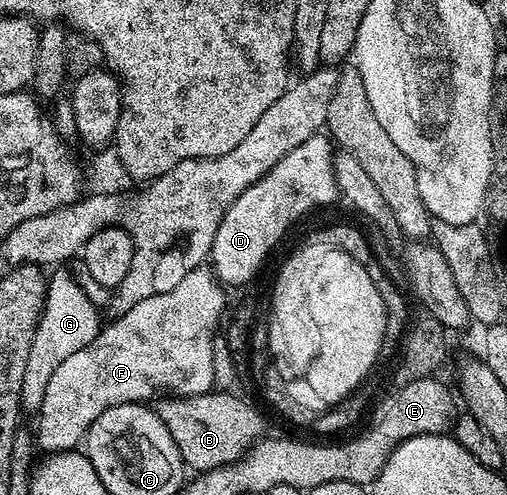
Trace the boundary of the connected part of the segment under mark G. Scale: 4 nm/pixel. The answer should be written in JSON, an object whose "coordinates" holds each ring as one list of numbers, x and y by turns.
{"coordinates":[[64,266,57,267,53,271,56,273,47,277,44,313,40,315,40,325,36,327,34,342,30,346,30,358,26,362,26,374,22,378,20,403,25,413,39,413,42,398,46,394,46,384,50,382,54,370,58,370,58,366,62,366,70,354,82,350,82,346,90,346,102,327,102,319,96,313,87,290,66,269]]}

